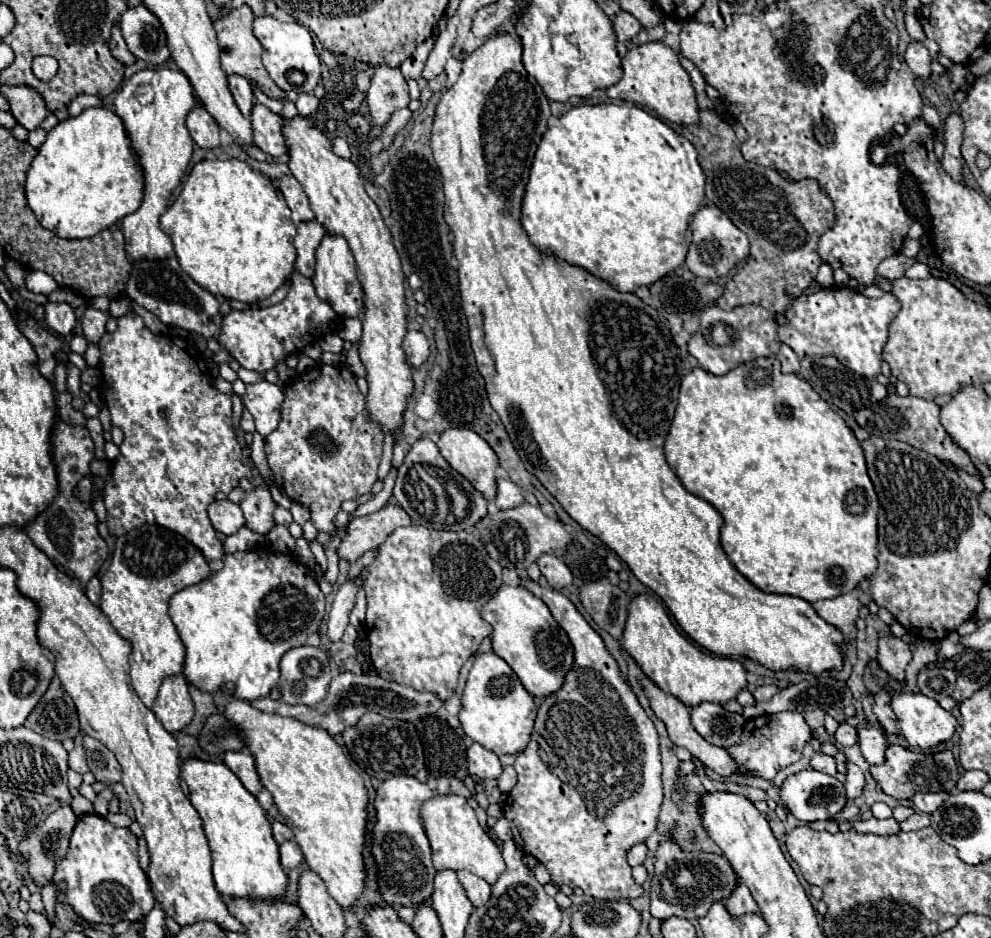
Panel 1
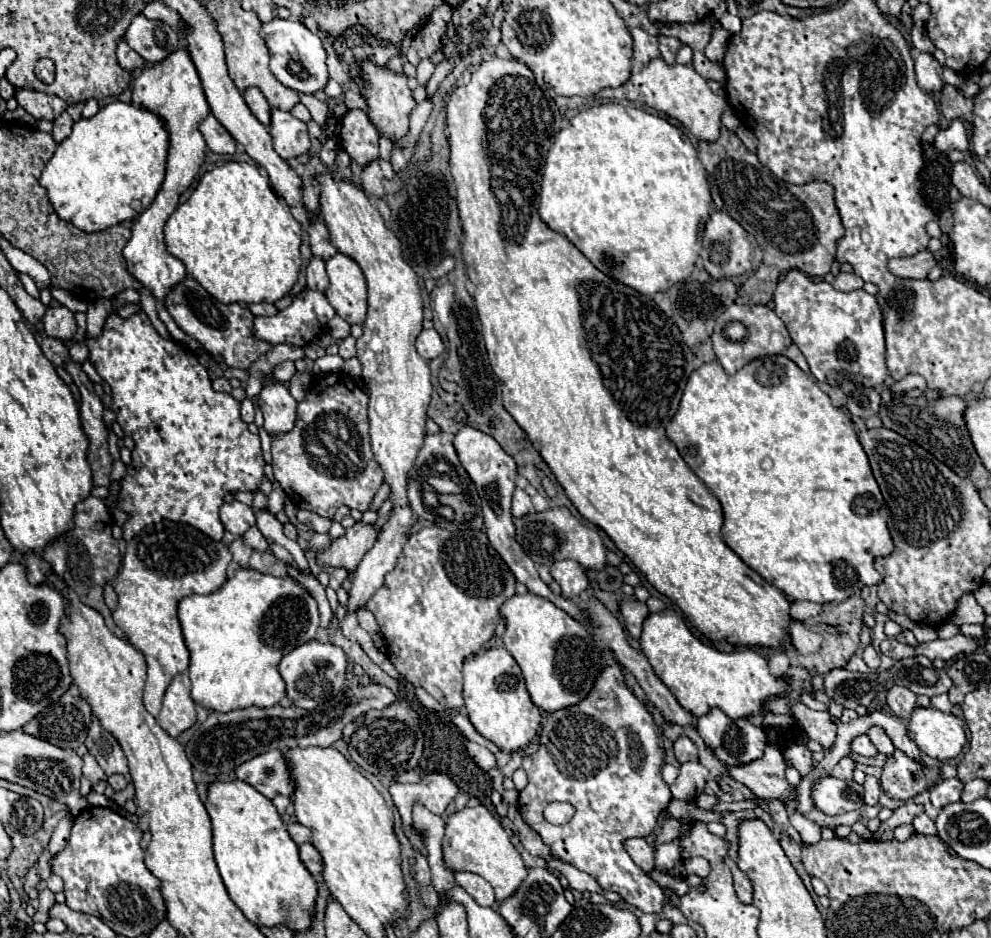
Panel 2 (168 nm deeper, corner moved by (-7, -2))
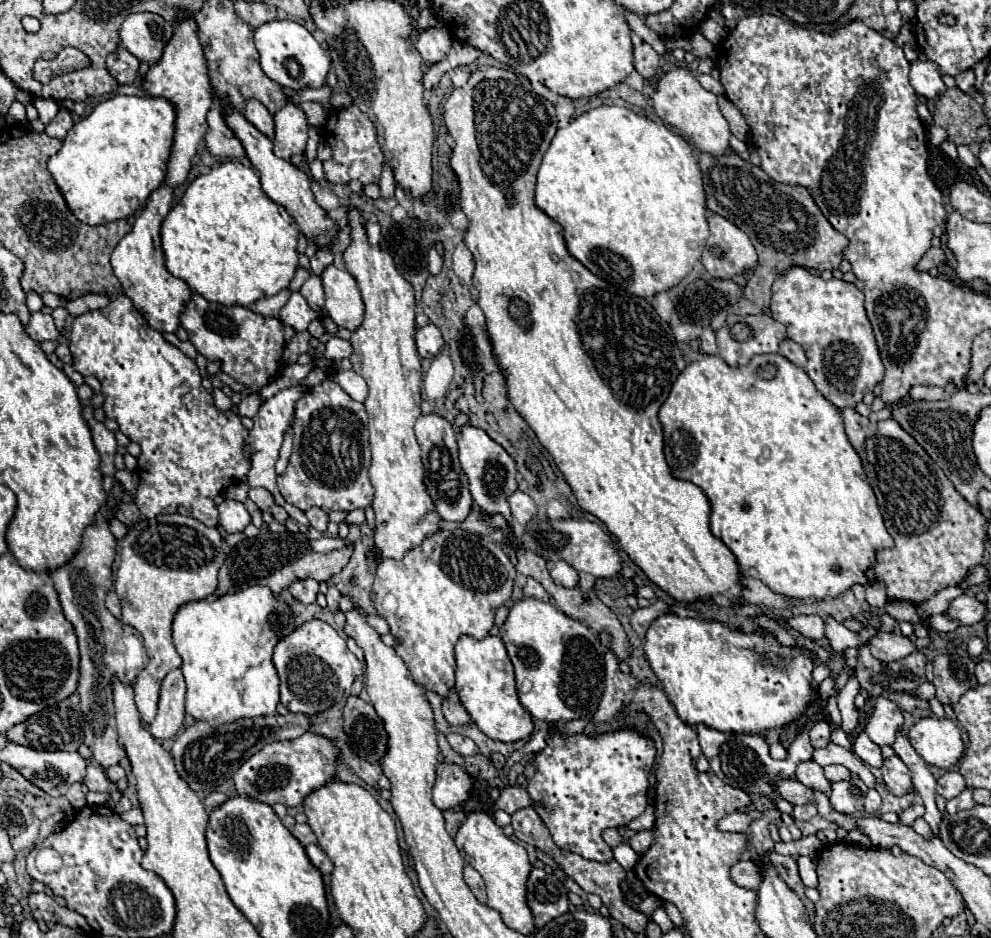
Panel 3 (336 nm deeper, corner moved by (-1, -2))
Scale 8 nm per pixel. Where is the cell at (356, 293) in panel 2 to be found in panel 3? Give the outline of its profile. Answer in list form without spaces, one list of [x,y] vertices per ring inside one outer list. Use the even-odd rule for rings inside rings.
[[[334,265],[324,269],[322,283],[326,291],[326,313],[338,327],[346,327],[354,331],[362,325],[364,319],[364,303],[358,291],[356,279]]]

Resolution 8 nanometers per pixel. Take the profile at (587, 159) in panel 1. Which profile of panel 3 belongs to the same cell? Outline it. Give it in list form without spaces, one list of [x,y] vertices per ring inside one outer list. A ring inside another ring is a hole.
[[[602,105],[596,109],[586,111],[584,115],[572,119],[566,127],[558,129],[538,171],[538,183],[536,183],[536,205],[550,215],[554,221],[558,221],[564,229],[564,239],[568,245],[568,253],[576,257],[586,269],[590,269],[596,277],[604,279],[606,283],[614,287],[622,287],[632,295],[638,297],[652,297],[656,293],[668,291],[674,285],[678,285],[690,271],[690,267],[700,259],[704,243],[708,239],[708,221],[706,221],[706,193],[702,185],[702,173],[700,167],[692,155],[692,147],[676,133],[672,133],[668,127],[658,125],[656,121],[648,117],[640,117],[634,111],[626,107],[610,107]]]

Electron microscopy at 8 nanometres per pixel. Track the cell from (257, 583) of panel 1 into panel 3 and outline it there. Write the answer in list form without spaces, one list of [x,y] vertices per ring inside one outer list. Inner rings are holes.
[[[254,585],[238,593],[228,593],[224,597],[204,599],[196,603],[186,603],[178,609],[174,617],[172,637],[178,655],[182,657],[182,673],[186,679],[186,713],[196,721],[206,721],[210,725],[224,725],[244,717],[274,715],[278,705],[278,673],[272,663],[272,649],[294,629],[294,615],[290,607],[280,601],[268,587]]]

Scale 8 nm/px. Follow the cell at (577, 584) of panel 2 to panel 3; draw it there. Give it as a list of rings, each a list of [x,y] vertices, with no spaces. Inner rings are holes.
[[[548,561],[548,571],[556,585],[562,585],[568,589],[578,585],[578,573],[566,561]]]

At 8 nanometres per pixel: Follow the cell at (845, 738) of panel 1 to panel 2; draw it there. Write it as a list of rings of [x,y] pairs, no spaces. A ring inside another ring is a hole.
[[[858,735],[854,741],[852,741],[852,751],[858,753],[858,755],[866,755],[866,757],[874,757],[878,751],[876,747],[872,745],[872,741],[868,739],[868,735]]]

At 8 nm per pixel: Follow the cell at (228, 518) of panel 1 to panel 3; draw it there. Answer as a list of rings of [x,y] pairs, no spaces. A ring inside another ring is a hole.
[[[226,499],[224,503],[218,505],[218,513],[220,513],[218,523],[226,529],[226,533],[244,531],[244,527],[250,523],[250,513],[240,501]]]

